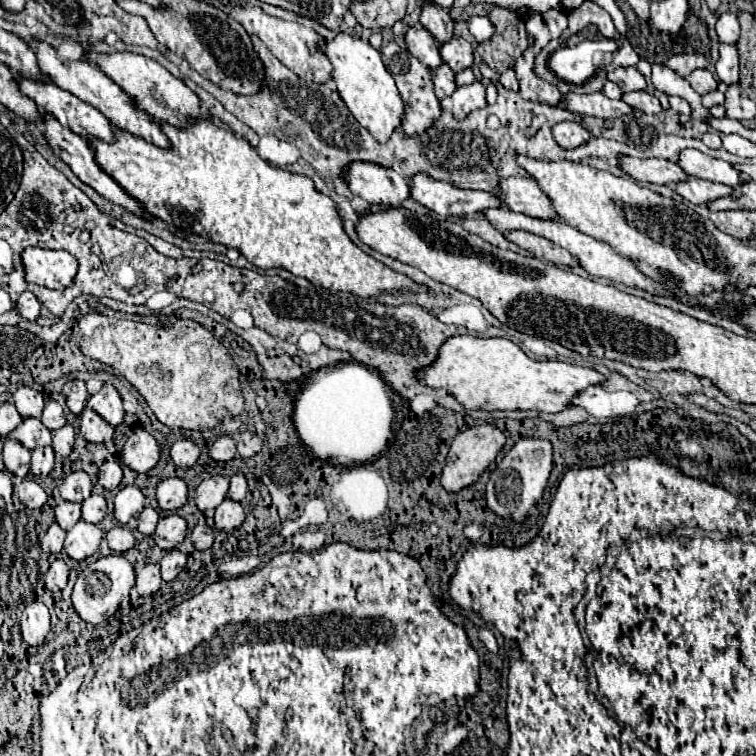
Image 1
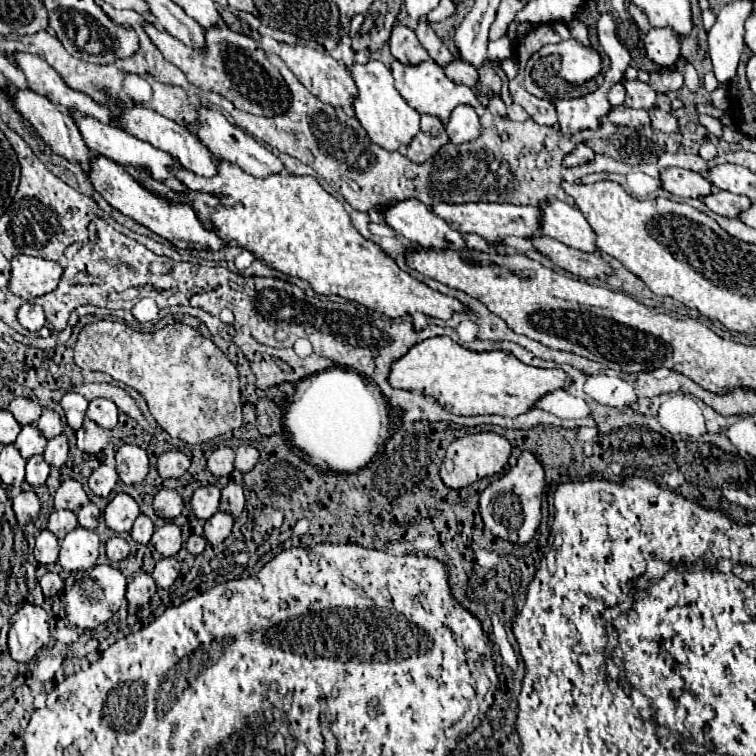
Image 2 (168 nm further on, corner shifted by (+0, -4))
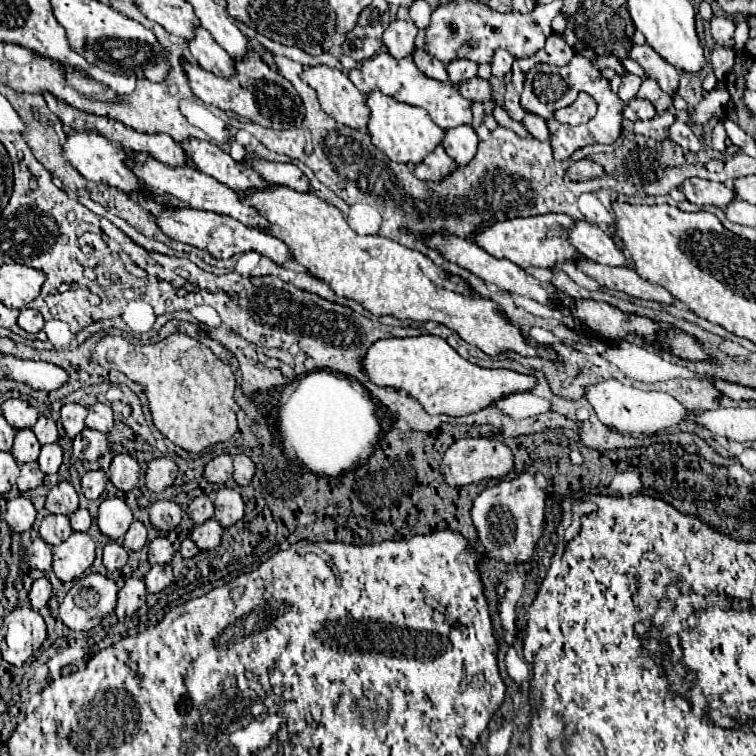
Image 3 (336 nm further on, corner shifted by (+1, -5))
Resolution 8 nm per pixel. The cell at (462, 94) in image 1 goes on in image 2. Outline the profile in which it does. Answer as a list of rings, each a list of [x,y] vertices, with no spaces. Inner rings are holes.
[[[457,106],[449,118],[449,122],[445,124],[445,130],[449,134],[449,140],[455,144],[467,142],[477,138],[477,126],[479,126],[479,116],[471,106]]]

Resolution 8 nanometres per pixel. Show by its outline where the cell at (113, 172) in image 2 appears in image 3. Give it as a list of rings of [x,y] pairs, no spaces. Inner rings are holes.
[[[192,207],[158,209],[158,225],[168,237],[182,241],[182,243],[188,243],[188,245],[194,245],[198,249],[206,249],[216,259],[230,259],[232,255],[238,255],[238,253],[256,251],[256,253],[272,259],[274,263],[284,265],[292,257],[290,247],[284,241],[280,241],[278,237],[268,235],[268,233],[254,229],[254,227],[250,229],[250,227],[242,225],[240,221],[236,221],[232,217],[216,215],[216,213],[210,213],[210,211],[196,211]]]

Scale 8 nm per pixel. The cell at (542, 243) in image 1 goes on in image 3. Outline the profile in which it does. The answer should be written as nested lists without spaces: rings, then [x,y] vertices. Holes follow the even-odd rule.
[[[578,259],[576,265],[588,277],[598,281],[602,287],[622,291],[622,293],[626,293],[630,297],[636,297],[636,299],[658,301],[662,305],[672,305],[674,303],[674,297],[664,287],[648,283],[634,269],[628,269],[628,267],[608,267],[608,265],[594,263],[590,259]]]

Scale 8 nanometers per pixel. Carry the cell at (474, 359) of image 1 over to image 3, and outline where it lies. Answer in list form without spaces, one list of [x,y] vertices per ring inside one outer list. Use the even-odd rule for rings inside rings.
[[[418,335],[418,337],[392,337],[392,339],[378,339],[368,347],[364,359],[362,359],[362,369],[366,377],[380,387],[394,387],[402,389],[408,395],[412,395],[426,413],[430,415],[450,415],[450,417],[460,417],[474,413],[478,409],[484,409],[492,405],[494,401],[502,399],[502,395],[512,395],[518,391],[530,391],[536,383],[532,375],[522,375],[510,369],[482,369],[478,365],[472,365],[470,361],[462,359],[442,337],[436,335]]]

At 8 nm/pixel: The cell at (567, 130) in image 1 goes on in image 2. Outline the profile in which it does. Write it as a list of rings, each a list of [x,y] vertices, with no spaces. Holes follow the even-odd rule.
[[[577,144],[565,158],[563,158],[563,166],[577,166],[577,164],[585,164],[589,160],[593,160],[595,152],[587,146],[587,144]]]

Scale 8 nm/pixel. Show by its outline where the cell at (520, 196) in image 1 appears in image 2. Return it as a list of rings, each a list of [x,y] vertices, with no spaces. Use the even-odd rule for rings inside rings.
[[[553,198],[553,202],[541,202],[539,210],[541,234],[583,252],[595,250],[595,232],[577,208],[571,208],[569,204]]]

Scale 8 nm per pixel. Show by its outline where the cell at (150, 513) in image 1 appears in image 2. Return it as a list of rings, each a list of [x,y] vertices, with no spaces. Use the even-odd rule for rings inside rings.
[[[139,514],[139,516],[137,516],[137,520],[135,520],[135,524],[133,524],[131,538],[133,538],[135,542],[149,544],[151,536],[153,536],[153,522],[151,522],[151,518],[149,518],[149,516],[145,516],[145,514]]]

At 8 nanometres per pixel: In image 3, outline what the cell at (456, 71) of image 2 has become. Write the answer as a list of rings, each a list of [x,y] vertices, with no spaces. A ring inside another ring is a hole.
[[[474,77],[472,81],[466,81],[462,85],[458,85],[458,91],[460,95],[464,95],[464,99],[468,101],[478,101],[478,103],[486,103],[486,101],[492,101],[494,95],[492,95],[492,85],[484,79],[478,79]]]

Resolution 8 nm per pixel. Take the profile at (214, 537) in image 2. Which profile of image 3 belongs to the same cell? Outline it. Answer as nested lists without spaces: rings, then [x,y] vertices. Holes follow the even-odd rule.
[[[208,519],[202,525],[196,525],[192,531],[192,541],[196,543],[196,547],[200,551],[212,551],[220,545],[220,537],[222,537],[222,525],[216,519]]]

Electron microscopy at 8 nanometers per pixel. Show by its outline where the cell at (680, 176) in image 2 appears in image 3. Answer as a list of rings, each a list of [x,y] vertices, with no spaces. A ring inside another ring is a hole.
[[[698,177],[686,179],[680,189],[686,195],[686,199],[696,205],[714,205],[724,209],[732,199],[736,199],[734,191],[724,183],[712,183]]]

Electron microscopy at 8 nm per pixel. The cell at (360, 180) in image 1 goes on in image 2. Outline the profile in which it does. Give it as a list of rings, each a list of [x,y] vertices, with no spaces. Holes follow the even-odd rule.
[[[407,198],[401,202],[391,202],[389,206],[379,206],[383,220],[407,240],[419,246],[431,248],[465,248],[461,232],[453,230],[445,220],[435,216],[423,202]]]

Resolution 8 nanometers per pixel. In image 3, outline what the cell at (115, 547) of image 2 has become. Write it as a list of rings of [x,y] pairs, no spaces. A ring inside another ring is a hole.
[[[110,541],[110,543],[104,547],[104,557],[102,557],[102,561],[104,561],[104,567],[106,567],[108,571],[116,571],[116,569],[122,569],[122,567],[126,565],[128,553],[126,553],[126,549],[124,549],[120,543]]]

